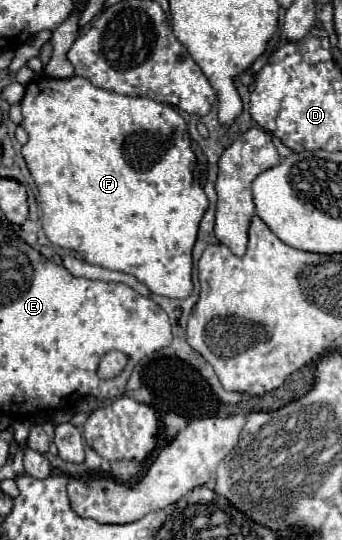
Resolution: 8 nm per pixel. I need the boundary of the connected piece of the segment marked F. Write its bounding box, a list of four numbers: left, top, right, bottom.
[21,75,209,299]

